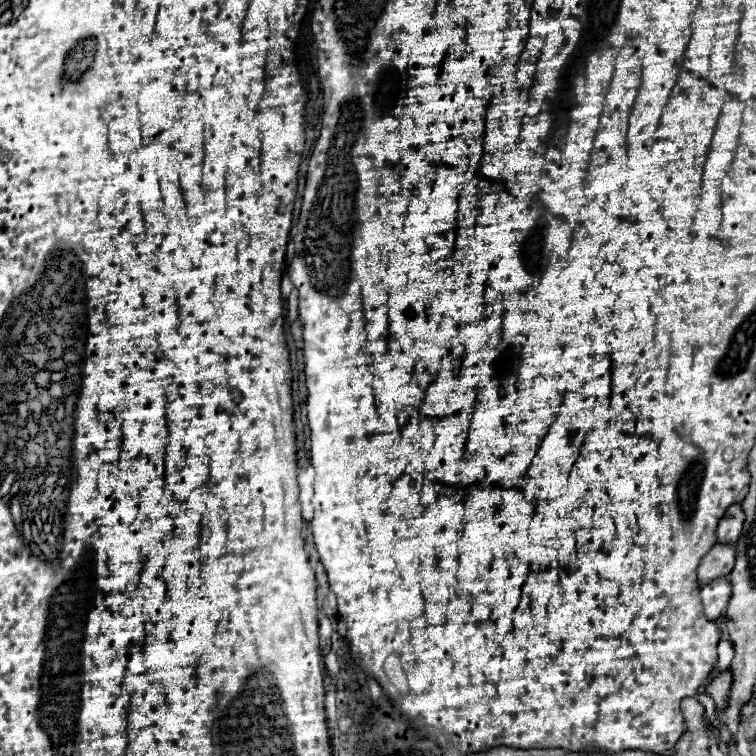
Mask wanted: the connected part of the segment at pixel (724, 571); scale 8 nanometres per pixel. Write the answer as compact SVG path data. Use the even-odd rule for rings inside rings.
M716 544L698 566L700 584L708 584L716 578L726 578L734 568L736 544Z

